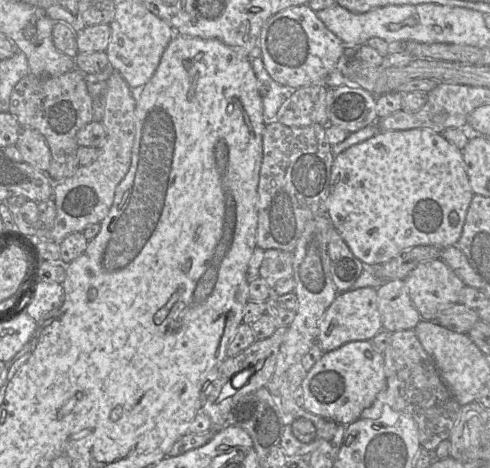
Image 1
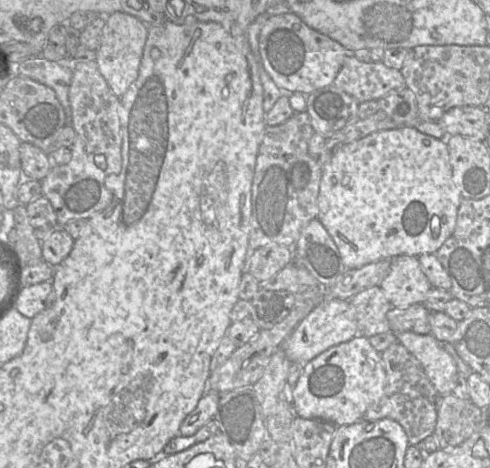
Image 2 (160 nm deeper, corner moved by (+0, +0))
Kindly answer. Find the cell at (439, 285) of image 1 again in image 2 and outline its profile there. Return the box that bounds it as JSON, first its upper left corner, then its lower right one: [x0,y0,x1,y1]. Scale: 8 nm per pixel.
[379,254,432,308]

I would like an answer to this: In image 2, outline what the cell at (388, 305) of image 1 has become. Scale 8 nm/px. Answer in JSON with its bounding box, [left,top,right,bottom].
[349,286,393,338]

